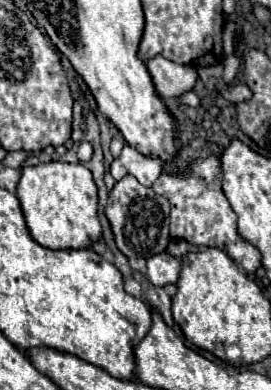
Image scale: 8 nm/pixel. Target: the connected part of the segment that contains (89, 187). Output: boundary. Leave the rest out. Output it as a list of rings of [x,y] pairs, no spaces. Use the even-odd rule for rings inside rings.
[[[48,161],[22,169],[16,191],[26,225],[34,241],[48,249],[88,249],[102,241],[102,225],[98,221],[98,189],[92,173],[82,163]]]

